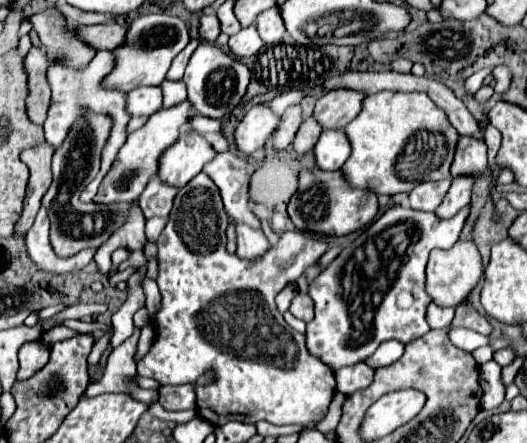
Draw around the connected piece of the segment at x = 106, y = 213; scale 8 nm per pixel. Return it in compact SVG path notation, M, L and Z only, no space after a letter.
M90 115L82 117L76 123L76 129L68 135L68 141L54 153L52 159L52 175L54 181L46 195L42 197L42 205L50 217L50 243L58 257L72 257L84 249L98 249L108 237L110 231L120 227L126 217L128 203L120 205L96 205L96 203L82 203L80 193L82 189L96 177L100 169L100 149L108 137L110 121L104 115Z

